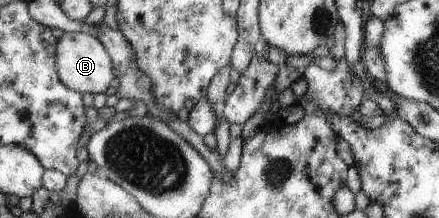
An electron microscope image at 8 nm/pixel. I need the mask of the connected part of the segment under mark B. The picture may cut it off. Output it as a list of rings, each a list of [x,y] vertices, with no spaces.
[[[63,32],[57,39],[55,66],[59,80],[78,93],[102,93],[109,85],[114,85],[113,63],[102,42],[92,34]]]

